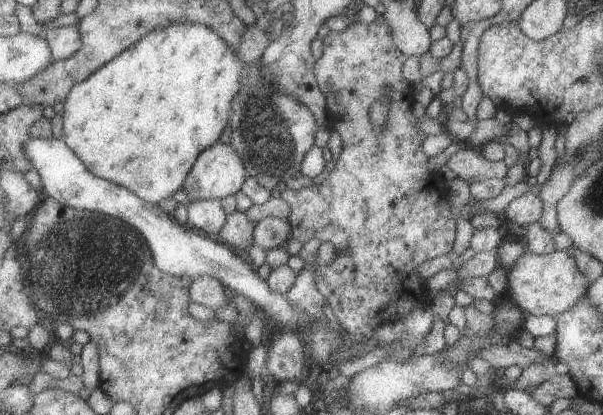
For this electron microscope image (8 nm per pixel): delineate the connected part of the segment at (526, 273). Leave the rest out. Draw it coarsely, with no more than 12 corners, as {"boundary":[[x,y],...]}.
{"boundary":[[519,255],[507,293],[525,315],[567,311],[586,293],[575,260]]}

